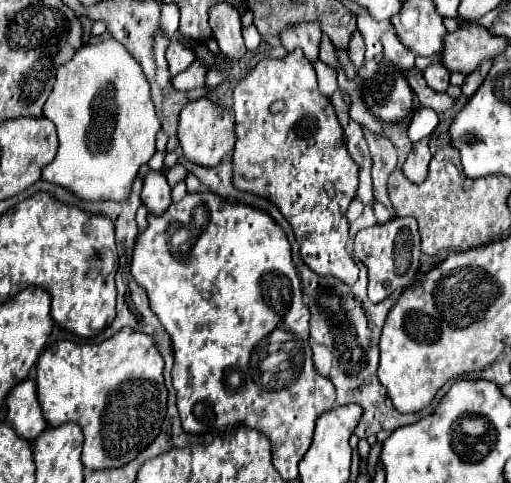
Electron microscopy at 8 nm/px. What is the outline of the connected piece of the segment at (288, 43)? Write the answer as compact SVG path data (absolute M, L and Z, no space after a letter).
M298 23L298 27L290 27L282 31L280 43L286 51L294 51L298 47L304 51L306 59L316 61L320 37L322 37L322 29L318 27L318 23Z

